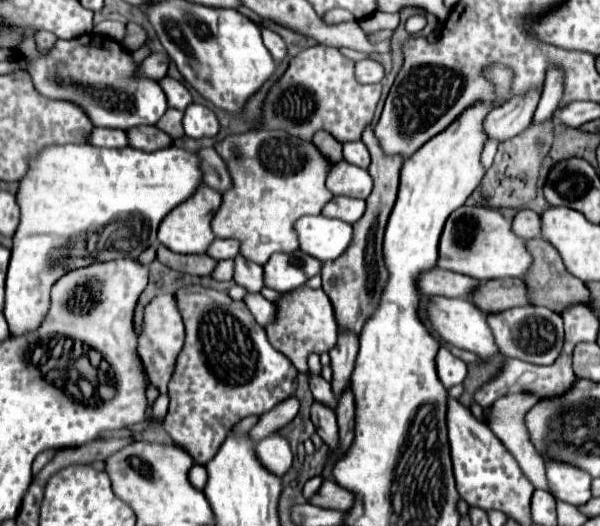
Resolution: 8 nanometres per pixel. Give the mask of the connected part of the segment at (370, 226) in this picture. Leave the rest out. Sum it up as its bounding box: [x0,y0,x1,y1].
[321,126,403,336]

